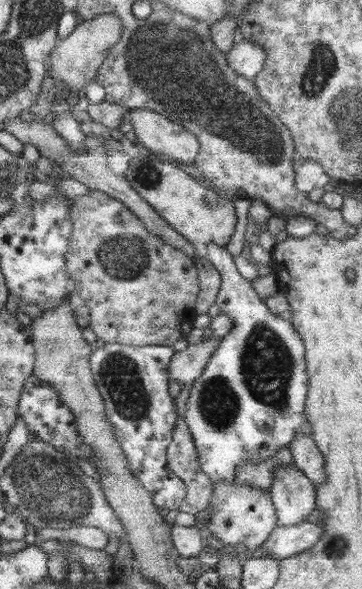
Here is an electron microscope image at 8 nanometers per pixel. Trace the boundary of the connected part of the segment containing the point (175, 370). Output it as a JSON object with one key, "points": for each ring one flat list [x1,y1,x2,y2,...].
{"points":[[205,337,198,344,188,344,185,349,174,352,173,357,169,360,170,379,177,381,179,385,191,386,205,370,219,342,221,342,221,337]]}

